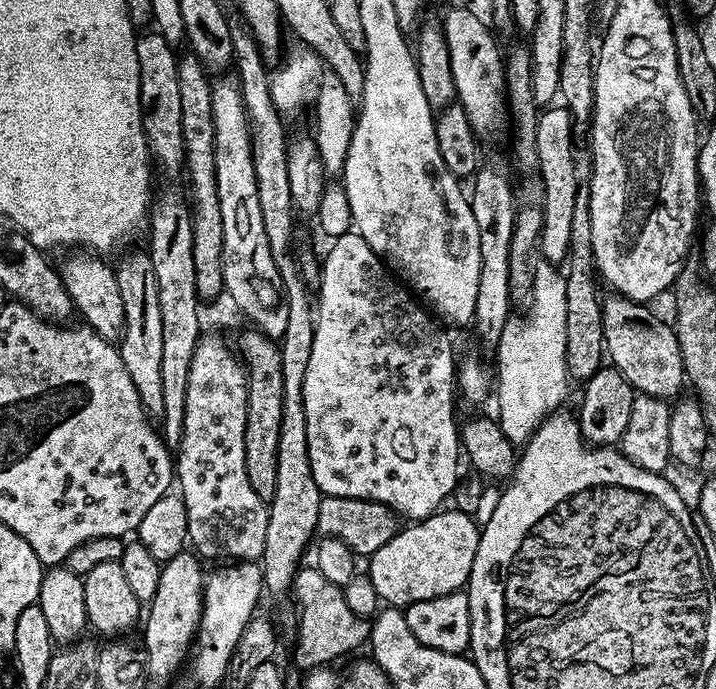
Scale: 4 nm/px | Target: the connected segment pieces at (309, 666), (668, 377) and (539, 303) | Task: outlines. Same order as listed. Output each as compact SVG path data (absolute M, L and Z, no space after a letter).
M314 566L301 567L292 583L291 595L296 596L298 631L294 637L296 660L304 670L315 670L331 665L331 660L355 650L370 640L370 624L365 617L356 616L344 597L344 588L334 584Z
M608 294L603 297L602 305L604 346L611 367L617 368L622 378L626 378L641 396L667 401L679 397L685 391L686 379L673 325L667 319L659 320L647 303L628 300L625 296Z
M540 260L533 267L534 294L528 304L526 315L518 324L510 322L503 327L502 337L496 344L496 385L494 394L497 395L496 413L500 429L513 444L520 446L527 443L529 437L540 427L541 422L557 411L566 396L561 390L568 383L568 370L566 366L566 279L559 269L545 260Z

